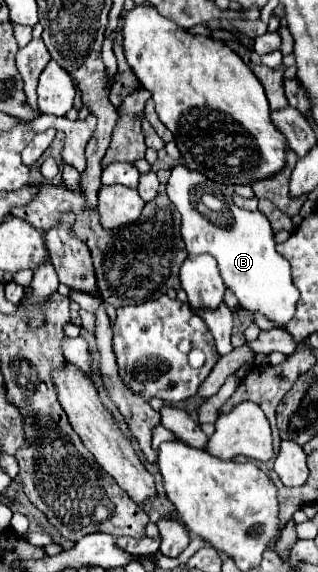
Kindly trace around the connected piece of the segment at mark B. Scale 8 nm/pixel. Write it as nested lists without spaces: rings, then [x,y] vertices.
[[[182,165],[172,169],[168,181],[168,197],[182,215],[182,237],[188,255],[210,253],[218,261],[224,285],[236,295],[240,307],[264,315],[270,321],[278,317],[278,325],[286,325],[294,317],[298,289],[290,277],[290,263],[276,253],[276,241],[268,219],[260,211],[244,211],[232,203],[226,185],[206,179],[202,173],[188,171]]]

